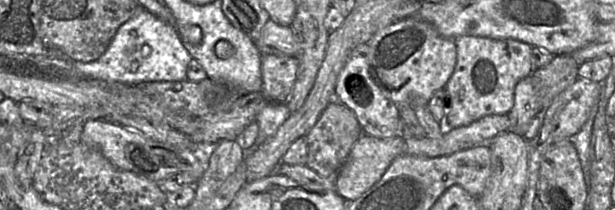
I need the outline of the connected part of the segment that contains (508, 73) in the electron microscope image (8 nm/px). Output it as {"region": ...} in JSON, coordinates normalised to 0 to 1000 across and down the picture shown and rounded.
{"region":[[[750,171],[740,190],[743,286],[724,410],[732,510],[722,605],[735,614],[759,600],[793,548],[824,548],[836,505],[841,395],[868,338],[865,224],[836,186]]]}

